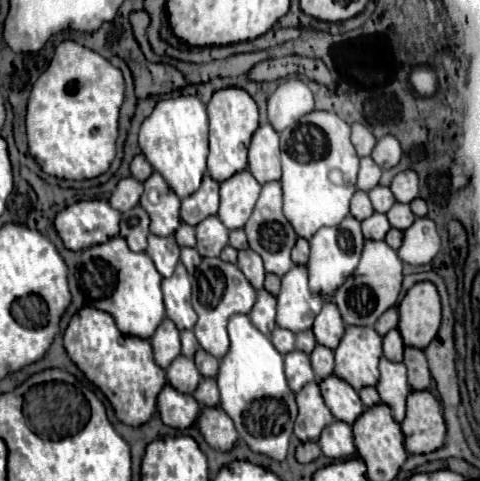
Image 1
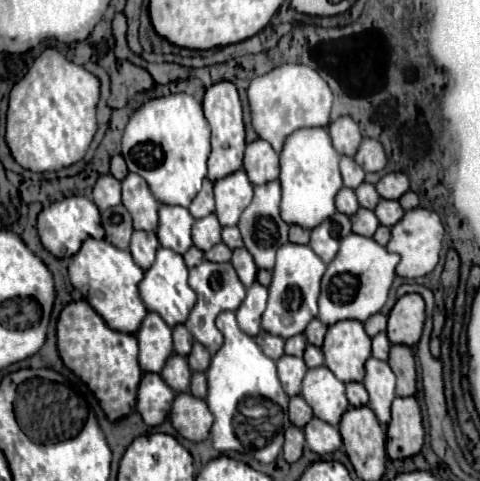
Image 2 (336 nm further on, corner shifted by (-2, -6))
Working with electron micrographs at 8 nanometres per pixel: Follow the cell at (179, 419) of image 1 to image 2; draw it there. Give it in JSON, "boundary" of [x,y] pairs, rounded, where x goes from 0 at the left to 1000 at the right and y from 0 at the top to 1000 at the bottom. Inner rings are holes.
{"boundary":[[[302,778],[285,811],[285,857],[294,840],[294,869],[306,886],[331,886],[356,857],[365,815],[340,794],[331,778]]]}

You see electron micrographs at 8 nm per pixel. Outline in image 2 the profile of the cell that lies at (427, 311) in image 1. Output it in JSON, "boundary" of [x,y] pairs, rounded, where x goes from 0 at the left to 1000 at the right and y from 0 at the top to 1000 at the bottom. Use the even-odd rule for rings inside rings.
{"boundary":[[[844,611],[810,653],[806,699],[819,715],[865,719],[881,694],[885,628],[873,611]]]}

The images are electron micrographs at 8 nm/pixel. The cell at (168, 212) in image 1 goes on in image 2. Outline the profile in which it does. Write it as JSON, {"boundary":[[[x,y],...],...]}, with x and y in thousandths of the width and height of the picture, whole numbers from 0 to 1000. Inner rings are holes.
{"boundary":[[[265,362],[252,387],[256,428],[273,441],[281,478],[323,478],[331,470],[331,420],[315,403],[310,383],[290,362]]]}

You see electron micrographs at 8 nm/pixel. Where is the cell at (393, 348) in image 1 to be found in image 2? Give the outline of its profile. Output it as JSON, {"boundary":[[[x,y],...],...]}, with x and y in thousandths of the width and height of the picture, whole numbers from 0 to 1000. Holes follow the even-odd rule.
{"boundary":[[[802,690],[798,694],[785,694],[777,703],[777,740],[785,748],[806,748],[810,744],[810,728],[815,728],[815,711],[810,711],[806,694]]]}

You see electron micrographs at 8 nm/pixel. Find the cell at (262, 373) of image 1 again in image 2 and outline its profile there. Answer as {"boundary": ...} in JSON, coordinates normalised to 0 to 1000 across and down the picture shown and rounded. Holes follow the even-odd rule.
{"boundary":[[[460,649],[452,657],[452,682],[465,690],[469,715],[440,744],[440,761],[427,773],[435,794],[427,836],[448,869],[440,890],[444,927],[456,940],[494,936],[519,944],[548,965],[573,960],[590,931],[594,894],[606,886],[598,857],[602,823],[585,807],[573,753],[498,682],[485,649]]]}

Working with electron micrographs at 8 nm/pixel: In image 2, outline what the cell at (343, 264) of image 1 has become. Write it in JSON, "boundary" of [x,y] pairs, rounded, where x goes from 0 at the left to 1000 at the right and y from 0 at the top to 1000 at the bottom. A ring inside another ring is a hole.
{"boundary":[[[677,457],[669,470],[648,478],[648,520],[685,549],[706,524],[706,495],[694,486],[694,457]]]}

